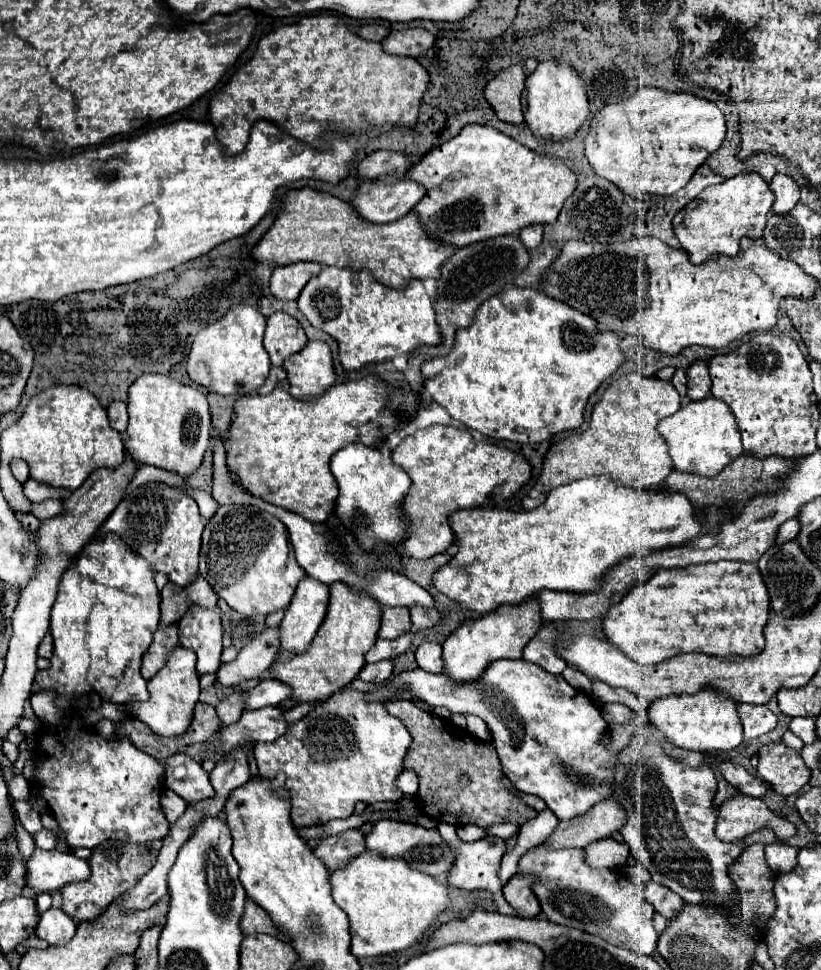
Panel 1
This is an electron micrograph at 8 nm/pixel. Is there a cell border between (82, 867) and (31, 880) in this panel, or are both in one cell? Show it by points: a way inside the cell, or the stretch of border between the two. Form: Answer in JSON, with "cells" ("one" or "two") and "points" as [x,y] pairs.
{"cells":"one","points":[[72,861],[48,866]]}

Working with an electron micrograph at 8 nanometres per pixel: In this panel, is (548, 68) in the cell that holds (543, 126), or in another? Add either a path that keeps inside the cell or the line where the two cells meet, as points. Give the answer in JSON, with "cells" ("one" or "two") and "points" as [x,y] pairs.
{"cells":"one","points":[[554,97]]}

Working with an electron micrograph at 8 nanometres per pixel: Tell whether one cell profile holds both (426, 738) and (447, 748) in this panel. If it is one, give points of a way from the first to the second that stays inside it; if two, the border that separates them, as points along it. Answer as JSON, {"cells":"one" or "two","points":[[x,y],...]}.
{"cells":"one","points":[[437,739]]}

